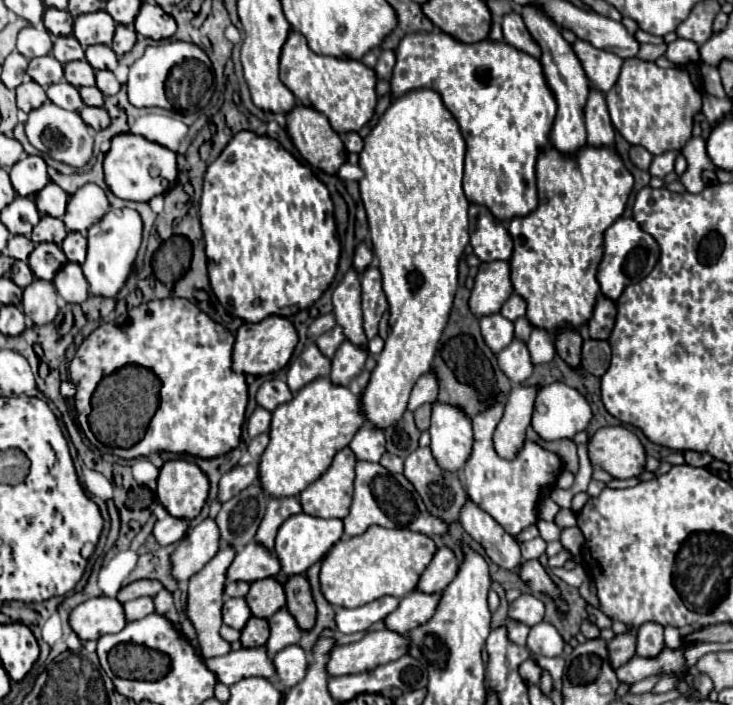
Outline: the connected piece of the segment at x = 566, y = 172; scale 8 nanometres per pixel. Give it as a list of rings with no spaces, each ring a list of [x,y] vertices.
[[[585,146],[575,154],[559,154],[555,148],[539,154],[537,160],[537,190],[539,206],[529,216],[513,218],[509,222],[509,236],[513,240],[511,286],[517,296],[527,304],[525,318],[533,328],[545,332],[559,332],[565,328],[579,330],[593,314],[597,294],[601,292],[597,282],[597,268],[603,258],[603,234],[623,214],[625,202],[633,188],[633,176],[623,166],[623,160],[613,148]]]

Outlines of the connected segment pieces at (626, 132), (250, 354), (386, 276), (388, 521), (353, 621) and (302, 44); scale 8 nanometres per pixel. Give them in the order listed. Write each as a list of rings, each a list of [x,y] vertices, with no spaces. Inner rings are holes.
[[[639,58],[623,60],[619,80],[605,94],[613,126],[629,144],[639,144],[651,154],[681,150],[691,138],[693,116],[701,110],[703,94],[693,86],[685,68],[659,68]]]
[[[267,316],[257,324],[243,324],[235,336],[237,338],[233,348],[233,370],[253,376],[267,376],[285,368],[297,344],[297,332],[293,324],[281,316]]]
[[[413,90],[413,92],[407,92],[405,96],[397,98],[391,102],[391,106],[387,108],[387,112],[381,116],[381,120],[377,122],[377,126],[369,132],[369,136],[365,138],[365,148],[363,152],[359,154],[359,166],[363,168],[363,178],[359,182],[359,188],[361,188],[361,198],[363,198],[363,204],[365,204],[365,212],[367,212],[367,220],[369,220],[369,234],[371,234],[371,246],[375,250],[375,256],[377,256],[377,266],[379,266],[379,272],[383,276],[383,292],[387,296],[387,302],[389,302],[389,310],[391,310],[391,318],[389,318],[389,336],[385,340],[385,348],[383,352],[377,356],[377,366],[375,370],[371,372],[371,380],[367,384],[367,388],[361,392],[361,412],[363,416],[367,418],[367,422],[377,428],[377,430],[385,430],[387,426],[395,424],[403,412],[407,410],[407,398],[411,394],[411,388],[415,386],[417,378],[425,372],[429,372],[431,368],[431,358],[435,356],[435,346],[439,344],[439,336],[447,324],[447,318],[449,318],[449,312],[451,312],[451,304],[453,304],[453,296],[455,296],[455,290],[457,290],[457,264],[459,264],[459,256],[463,254],[465,246],[469,244],[469,222],[467,222],[467,208],[469,208],[469,200],[465,198],[463,194],[463,188],[461,188],[461,178],[463,178],[463,158],[465,158],[465,140],[461,136],[461,130],[459,130],[459,124],[457,120],[451,116],[451,112],[443,106],[441,102],[441,96],[433,90]],[[411,272],[419,272],[421,274],[421,284],[419,286],[413,286],[407,278]]]
[[[357,462],[355,466],[353,502],[349,514],[343,518],[343,524],[347,536],[359,536],[373,524],[383,528],[407,528],[427,536],[443,534],[447,530],[445,522],[439,522],[439,518],[431,518],[431,514],[427,514],[423,500],[403,474],[391,474],[381,464],[373,462]]]
[[[383,596],[375,602],[369,602],[359,608],[337,608],[335,610],[335,626],[339,622],[339,632],[343,634],[355,634],[367,630],[371,624],[381,622],[391,610],[399,606],[399,598],[395,596]]]
[[[291,30],[287,42],[283,44],[279,78],[293,92],[299,104],[325,114],[333,130],[339,134],[359,132],[371,120],[373,110],[377,106],[377,78],[371,68],[367,68],[359,60],[341,60],[335,56],[315,54],[307,46],[303,34],[299,34],[297,30]]]

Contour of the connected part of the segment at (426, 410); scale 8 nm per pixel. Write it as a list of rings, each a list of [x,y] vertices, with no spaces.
[[[425,404],[425,406],[421,406],[421,408],[419,408],[419,410],[415,410],[413,414],[415,414],[415,424],[417,424],[417,428],[419,428],[421,432],[425,432],[425,430],[429,428],[429,418],[431,418],[431,404]]]

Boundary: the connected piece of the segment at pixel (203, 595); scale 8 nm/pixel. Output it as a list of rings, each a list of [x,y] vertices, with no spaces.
[[[219,550],[197,574],[191,576],[189,580],[189,590],[187,590],[187,608],[185,608],[185,616],[189,618],[189,622],[195,626],[197,630],[197,638],[201,642],[203,648],[203,656],[211,658],[211,656],[223,656],[231,650],[231,646],[225,646],[225,640],[219,636],[219,628],[221,628],[221,606],[223,606],[223,588],[225,588],[225,570],[231,564],[231,558],[235,556],[233,550]]]

